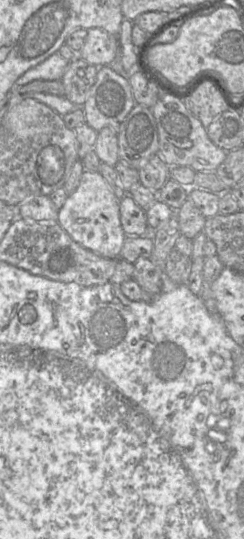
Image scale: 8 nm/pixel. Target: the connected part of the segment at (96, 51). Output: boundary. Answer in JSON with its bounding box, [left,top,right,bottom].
[78,28,119,67]

